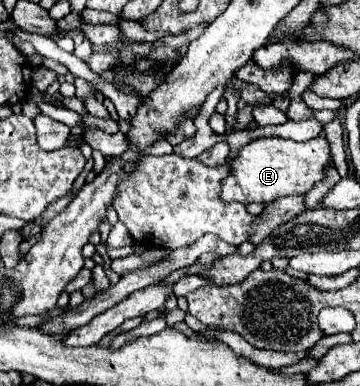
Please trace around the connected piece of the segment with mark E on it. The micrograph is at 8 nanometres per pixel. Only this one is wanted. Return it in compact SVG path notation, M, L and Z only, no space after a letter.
M318 136L306 142L286 138L258 138L242 146L240 152L228 162L230 174L220 184L220 200L228 202L272 202L282 196L304 194L324 178L324 166L330 162L328 140Z

